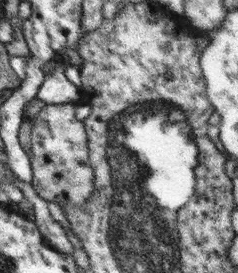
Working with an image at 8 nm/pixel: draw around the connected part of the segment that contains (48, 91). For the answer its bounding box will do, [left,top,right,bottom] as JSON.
[36,62,83,104]

